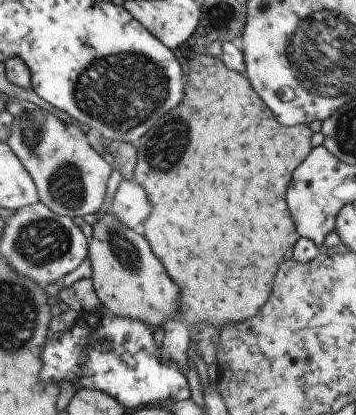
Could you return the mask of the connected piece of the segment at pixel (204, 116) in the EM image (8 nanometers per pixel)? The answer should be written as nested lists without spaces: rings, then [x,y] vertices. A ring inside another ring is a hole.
[[[208,53],[194,55],[188,60],[188,73],[186,73],[183,81],[183,96],[182,101],[168,111],[166,115],[162,115],[162,119],[158,119],[148,131],[146,135],[140,139],[135,145],[138,145],[138,161],[136,161],[136,169],[132,179],[144,187],[144,193],[148,195],[148,201],[152,203],[152,211],[150,211],[150,219],[144,223],[146,231],[144,237],[148,242],[152,253],[156,255],[156,259],[160,259],[160,263],[164,265],[166,273],[170,275],[170,279],[180,287],[179,297],[179,315],[178,320],[188,328],[192,328],[196,322],[206,320],[220,329],[220,323],[227,324],[228,322],[239,322],[246,319],[248,316],[254,315],[264,301],[270,295],[272,289],[272,279],[274,273],[278,269],[278,265],[288,259],[292,255],[292,245],[299,238],[292,221],[288,217],[288,209],[284,203],[284,189],[290,181],[292,171],[311,150],[310,136],[313,134],[310,131],[308,124],[296,125],[296,127],[284,127],[280,125],[274,115],[268,111],[268,107],[258,99],[258,95],[250,89],[249,81],[244,74],[228,69],[219,57],[214,57]]]

